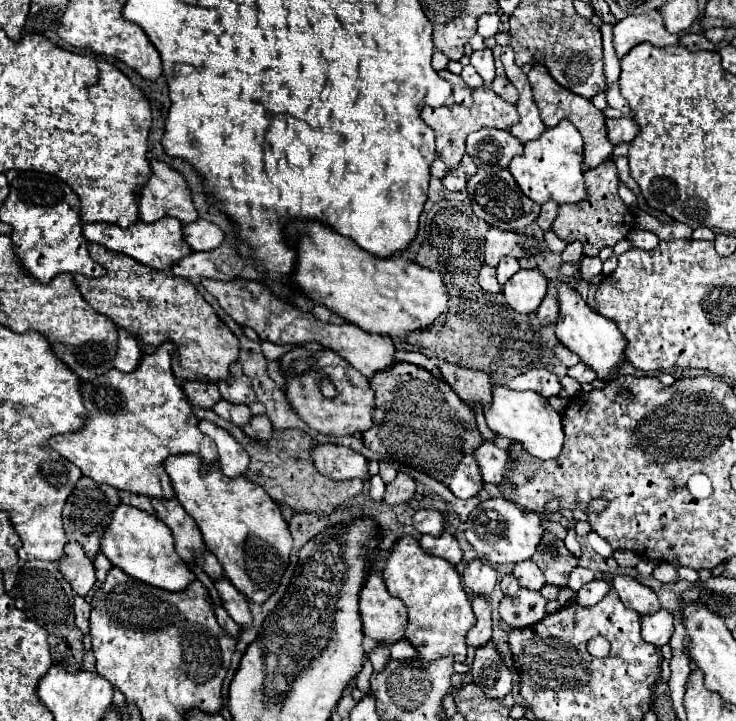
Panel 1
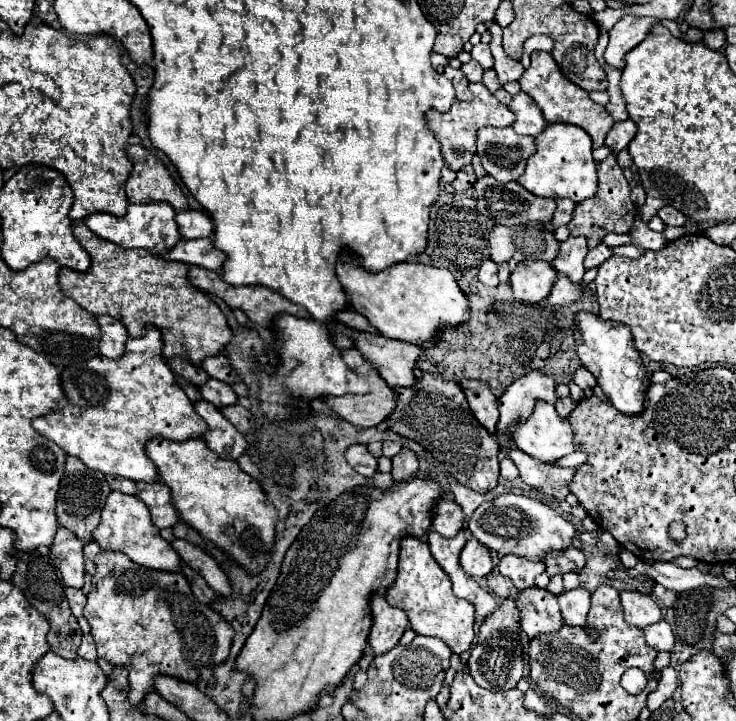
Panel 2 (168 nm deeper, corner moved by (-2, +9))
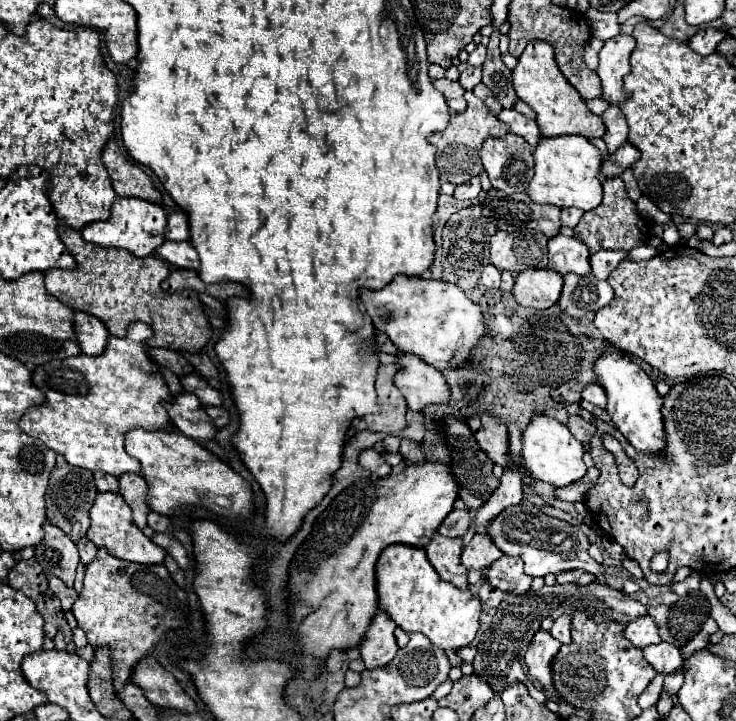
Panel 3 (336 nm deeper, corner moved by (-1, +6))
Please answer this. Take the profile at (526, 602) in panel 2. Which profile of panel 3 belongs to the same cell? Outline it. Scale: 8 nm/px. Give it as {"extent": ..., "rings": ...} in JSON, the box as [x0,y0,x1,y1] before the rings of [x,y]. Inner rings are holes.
{"extent":[525,630,561,700],"rings":[[[539,630],[535,634],[535,638],[531,640],[531,646],[525,654],[525,664],[527,664],[527,670],[529,674],[543,686],[543,690],[555,698],[555,700],[561,700],[555,686],[553,686],[553,672],[551,672],[551,662],[555,658],[555,654],[559,652],[561,644],[555,642],[555,638],[551,638],[549,632],[543,632]]]}

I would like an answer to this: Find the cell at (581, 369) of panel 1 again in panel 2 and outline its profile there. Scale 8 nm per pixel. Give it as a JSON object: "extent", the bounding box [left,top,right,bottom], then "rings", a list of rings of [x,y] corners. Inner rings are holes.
{"extent":[572,365,596,389],"rings":[[[582,365],[574,371],[572,381],[574,381],[576,385],[580,385],[582,389],[588,389],[588,387],[594,387],[594,385],[596,385],[596,377],[594,377],[586,367],[582,367]]]}

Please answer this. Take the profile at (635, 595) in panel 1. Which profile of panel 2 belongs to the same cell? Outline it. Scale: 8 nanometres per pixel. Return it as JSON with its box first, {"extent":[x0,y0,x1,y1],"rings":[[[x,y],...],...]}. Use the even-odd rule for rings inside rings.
{"extent":[620,591,662,629],"rings":[[[622,591],[620,597],[622,597],[626,623],[644,629],[646,625],[652,625],[652,623],[662,619],[660,605],[648,593],[642,593],[642,591]]]}

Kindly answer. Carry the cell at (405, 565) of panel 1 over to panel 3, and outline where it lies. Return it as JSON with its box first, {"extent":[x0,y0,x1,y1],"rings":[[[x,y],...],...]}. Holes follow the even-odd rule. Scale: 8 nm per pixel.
{"extent":[377,546,481,650],"rings":[[[389,546],[381,552],[377,566],[377,596],[379,608],[407,634],[425,634],[441,650],[457,650],[469,646],[479,630],[481,602],[469,590],[461,590],[439,580],[439,574],[429,564],[425,550],[411,546]]]}

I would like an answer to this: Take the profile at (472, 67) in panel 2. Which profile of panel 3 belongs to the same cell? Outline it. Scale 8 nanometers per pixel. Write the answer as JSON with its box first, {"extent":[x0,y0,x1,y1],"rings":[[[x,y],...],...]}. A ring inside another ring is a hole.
{"extent":[459,66,481,90],"rings":[[[467,66],[461,76],[459,76],[459,84],[465,88],[465,90],[473,90],[477,84],[481,82],[481,68],[471,68]]]}

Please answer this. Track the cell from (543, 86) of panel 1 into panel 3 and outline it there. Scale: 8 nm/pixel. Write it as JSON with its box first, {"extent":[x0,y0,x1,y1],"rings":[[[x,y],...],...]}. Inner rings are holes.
{"extent":[511,40,603,138],"rings":[[[535,40],[525,46],[523,54],[517,58],[517,66],[511,72],[513,88],[517,98],[529,104],[537,112],[537,124],[543,138],[579,134],[585,138],[601,138],[603,136],[603,122],[597,114],[589,112],[583,98],[575,94],[573,86],[563,78],[561,70],[555,62],[553,46],[543,40]]]}

